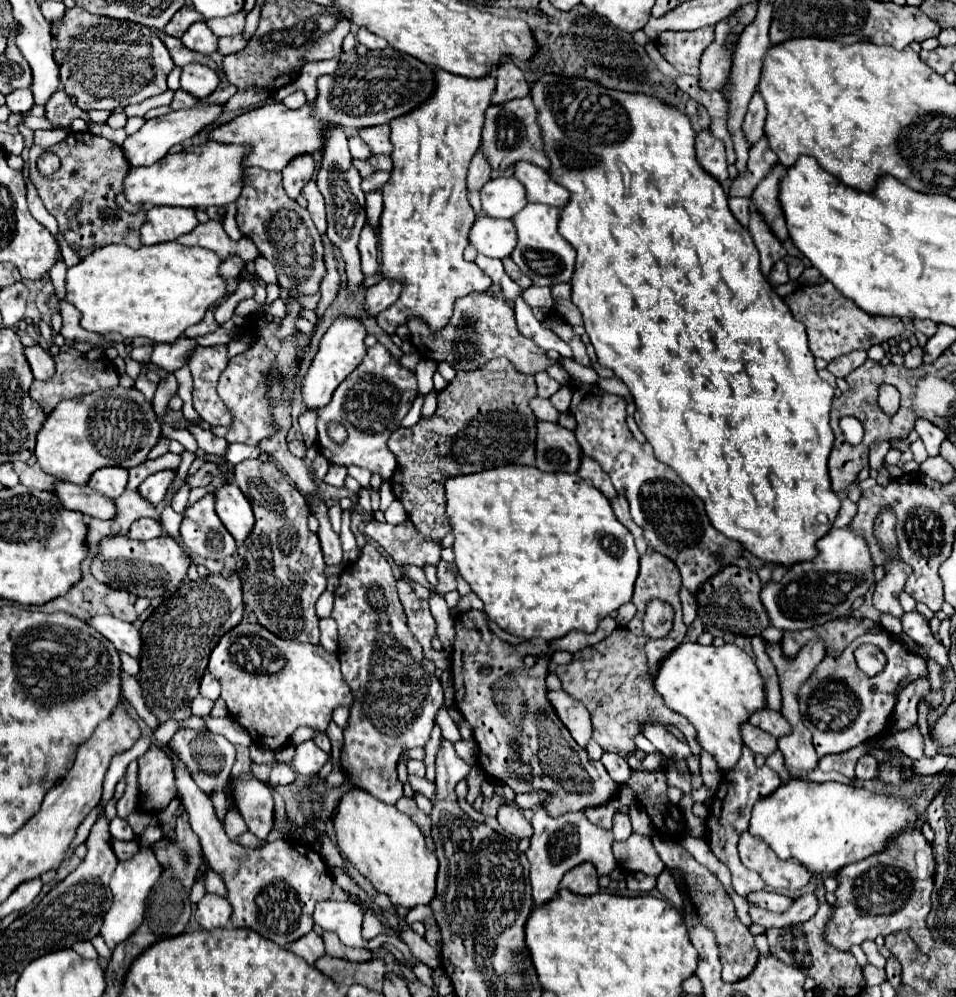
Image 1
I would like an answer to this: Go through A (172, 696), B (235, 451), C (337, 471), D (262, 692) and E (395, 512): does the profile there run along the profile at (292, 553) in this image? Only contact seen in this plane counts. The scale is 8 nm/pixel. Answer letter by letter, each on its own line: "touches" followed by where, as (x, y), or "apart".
A: touches (241, 590)
B: touches (245, 460)
C: apart
D: touches (285, 638)
E: apart

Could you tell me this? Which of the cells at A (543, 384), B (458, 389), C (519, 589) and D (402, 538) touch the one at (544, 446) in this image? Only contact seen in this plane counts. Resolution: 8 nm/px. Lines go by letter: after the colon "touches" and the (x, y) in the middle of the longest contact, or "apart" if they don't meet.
A: apart
B: touches (534, 443)
C: touches (553, 471)
D: apart

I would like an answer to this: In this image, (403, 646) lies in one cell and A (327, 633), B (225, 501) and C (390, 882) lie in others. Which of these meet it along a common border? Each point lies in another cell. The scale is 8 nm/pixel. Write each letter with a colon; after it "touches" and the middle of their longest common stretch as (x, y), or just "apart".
A: touches (337, 632)
B: apart
C: touches (374, 795)

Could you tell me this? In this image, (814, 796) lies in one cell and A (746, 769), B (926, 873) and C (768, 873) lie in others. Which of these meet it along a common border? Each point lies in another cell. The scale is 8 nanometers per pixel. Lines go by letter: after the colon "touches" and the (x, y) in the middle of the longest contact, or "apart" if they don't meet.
A: touches (756, 803)
B: touches (879, 852)
C: touches (777, 856)

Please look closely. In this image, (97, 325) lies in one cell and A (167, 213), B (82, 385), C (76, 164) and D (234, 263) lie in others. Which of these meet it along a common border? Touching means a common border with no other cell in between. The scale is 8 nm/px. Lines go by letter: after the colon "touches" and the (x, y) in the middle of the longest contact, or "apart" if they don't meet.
A: touches (159, 243)
B: apart
C: touches (111, 244)
D: touches (222, 275)

